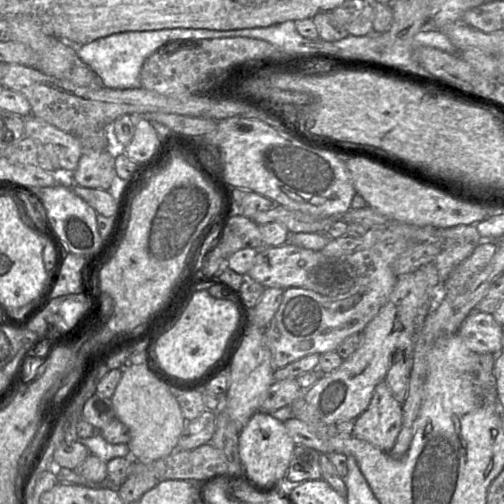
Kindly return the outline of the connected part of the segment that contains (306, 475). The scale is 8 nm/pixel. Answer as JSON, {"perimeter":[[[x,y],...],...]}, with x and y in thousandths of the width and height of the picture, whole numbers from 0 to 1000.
{"perimeter":[[[587,883],[563,950],[565,964],[637,950],[635,903],[621,889]]]}

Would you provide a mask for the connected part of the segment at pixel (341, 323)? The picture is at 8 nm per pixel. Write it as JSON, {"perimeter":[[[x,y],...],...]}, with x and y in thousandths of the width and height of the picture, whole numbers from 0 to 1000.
{"perimeter":[[[736,452],[712,472],[685,466],[657,474],[637,502],[690,522],[704,538],[704,562],[687,583],[663,589],[593,569],[565,573],[560,599],[526,653],[526,681],[538,696],[544,732],[615,702],[667,696],[690,667],[718,661],[782,573],[790,550],[780,540],[780,522],[817,484],[825,482],[770,452]]]}

